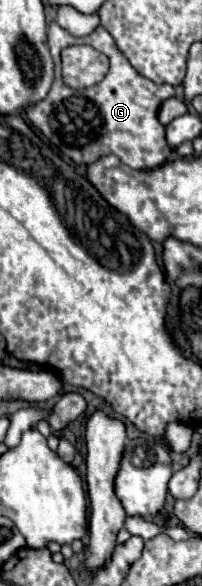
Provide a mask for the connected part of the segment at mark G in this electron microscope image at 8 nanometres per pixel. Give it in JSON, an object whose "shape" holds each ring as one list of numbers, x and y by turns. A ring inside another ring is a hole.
{"shape":[[51,22,47,32,47,44,55,62,55,80,43,100,27,106,29,122,77,164,87,166,107,154,117,156,125,166,135,170,153,170,165,164,171,150,165,142,165,126,159,122,157,112,163,100,175,96,173,86,155,84,149,78,141,76,117,48,113,36,101,26,89,36,75,38,57,22],[73,44,89,44,111,60,109,72,99,84,85,90,65,88,61,80,59,52,65,46]]}

